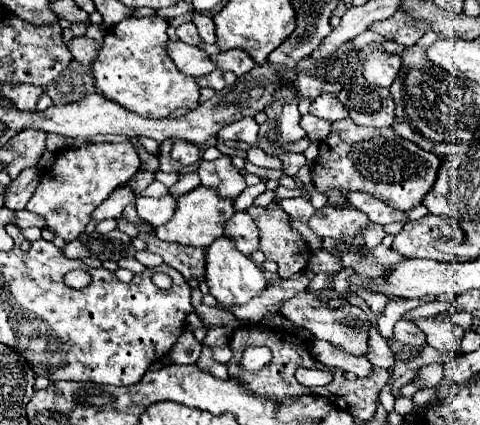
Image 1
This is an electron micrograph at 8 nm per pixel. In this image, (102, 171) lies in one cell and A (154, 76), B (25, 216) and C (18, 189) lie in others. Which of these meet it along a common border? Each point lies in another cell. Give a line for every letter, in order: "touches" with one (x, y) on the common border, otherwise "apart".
A: apart
B: touches (38, 214)
C: touches (33, 192)

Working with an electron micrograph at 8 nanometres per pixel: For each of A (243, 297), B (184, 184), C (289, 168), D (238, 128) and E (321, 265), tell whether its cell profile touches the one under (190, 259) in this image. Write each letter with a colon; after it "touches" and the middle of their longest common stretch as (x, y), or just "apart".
A: touches (204, 261)
B: apart
C: apart
D: apart
E: apart

